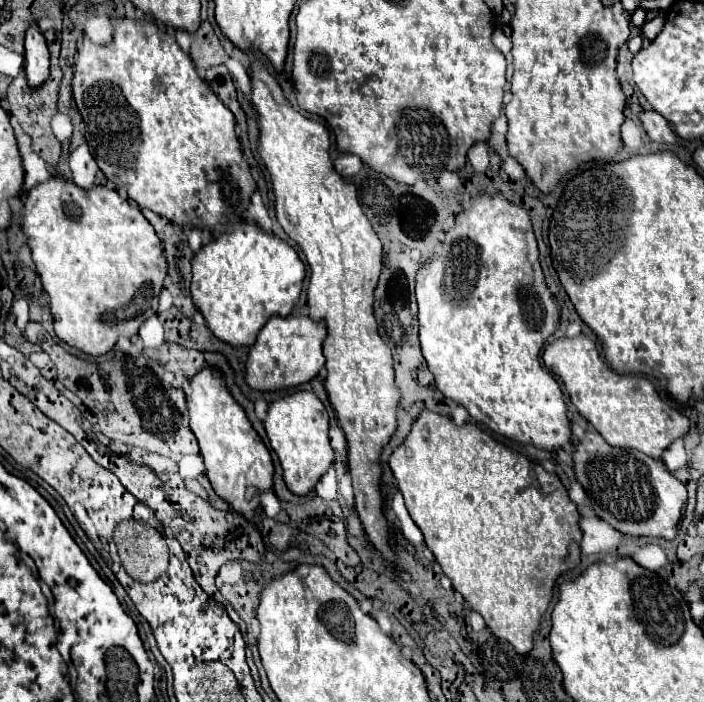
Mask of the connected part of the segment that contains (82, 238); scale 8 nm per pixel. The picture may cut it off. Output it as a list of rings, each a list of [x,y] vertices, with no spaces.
[[[53,176],[27,192],[23,204],[23,234],[33,252],[33,262],[41,286],[51,300],[55,334],[85,354],[101,356],[109,352],[119,336],[137,334],[139,326],[157,312],[159,292],[167,276],[167,264],[161,258],[161,240],[137,206],[121,198],[111,186],[93,186],[91,190],[75,186],[71,180]]]

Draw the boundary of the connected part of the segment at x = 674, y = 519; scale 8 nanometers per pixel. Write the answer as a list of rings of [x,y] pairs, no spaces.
[[[585,430],[585,436],[573,444],[573,470],[577,482],[585,488],[587,498],[593,506],[595,516],[603,522],[613,526],[625,536],[661,536],[661,538],[675,538],[677,526],[683,514],[683,506],[687,502],[687,488],[681,480],[677,480],[663,464],[663,460],[649,458],[647,454],[633,450],[633,448],[617,448],[603,440],[603,436],[595,430]]]

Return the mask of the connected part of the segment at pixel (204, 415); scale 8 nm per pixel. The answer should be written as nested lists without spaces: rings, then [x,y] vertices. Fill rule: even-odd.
[[[215,366],[201,368],[189,380],[191,392],[187,394],[187,410],[189,410],[189,426],[191,432],[199,440],[201,456],[205,460],[207,476],[213,490],[231,504],[233,510],[247,514],[247,520],[259,524],[257,510],[259,492],[271,490],[273,486],[273,462],[267,446],[253,430],[243,406],[229,392],[223,374]]]

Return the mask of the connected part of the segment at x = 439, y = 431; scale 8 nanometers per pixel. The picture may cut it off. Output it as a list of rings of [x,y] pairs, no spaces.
[[[421,410],[419,418],[413,422],[409,436],[405,438],[405,442],[401,446],[397,446],[393,450],[393,454],[389,456],[389,466],[393,470],[393,476],[397,480],[397,486],[405,498],[405,506],[413,518],[413,522],[421,528],[425,542],[429,546],[429,550],[433,552],[435,560],[439,562],[441,570],[451,578],[453,588],[457,592],[461,592],[461,596],[471,604],[473,610],[477,610],[487,628],[497,636],[507,640],[515,652],[529,652],[533,646],[533,632],[539,626],[539,620],[543,616],[543,612],[547,610],[549,602],[551,602],[551,592],[553,592],[553,584],[559,578],[561,572],[573,568],[579,564],[581,558],[581,528],[579,528],[579,512],[575,502],[569,500],[565,486],[561,484],[561,480],[557,478],[557,474],[547,472],[541,464],[531,462],[527,456],[523,456],[521,452],[517,452],[515,448],[505,446],[503,442],[497,442],[493,436],[487,436],[479,426],[467,422],[463,426],[453,424],[451,418],[435,414],[431,410]]]

